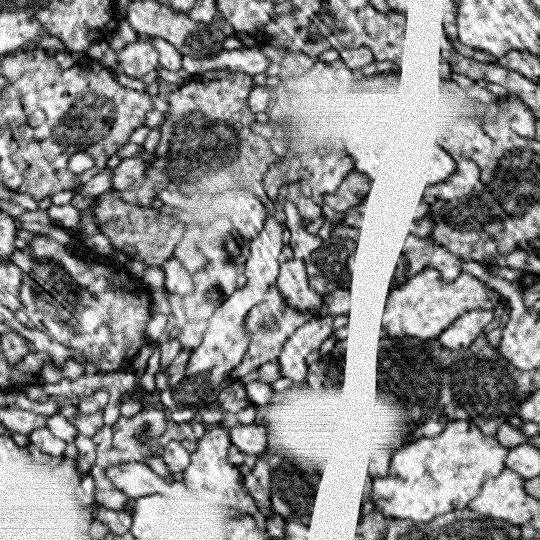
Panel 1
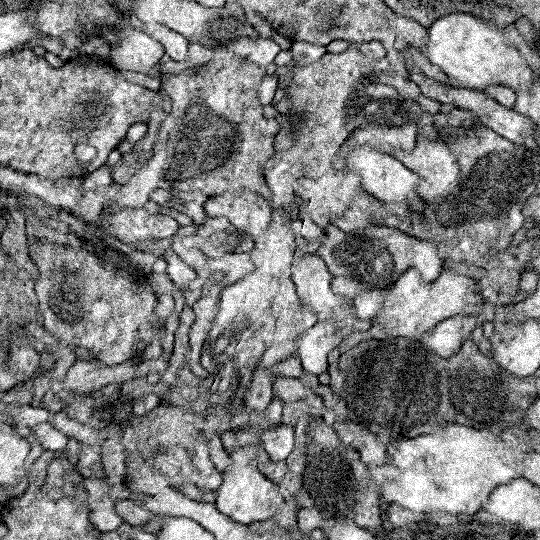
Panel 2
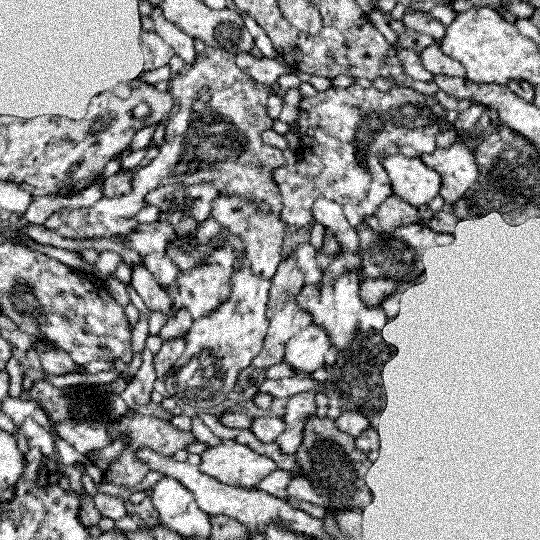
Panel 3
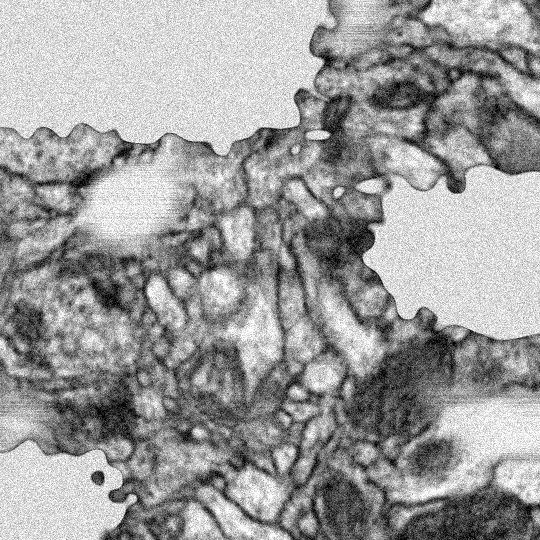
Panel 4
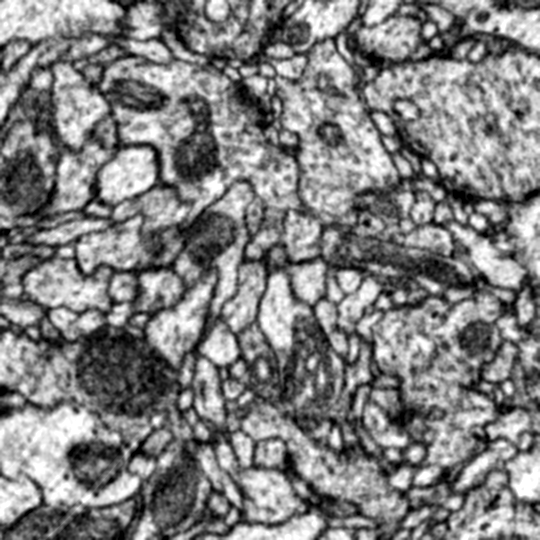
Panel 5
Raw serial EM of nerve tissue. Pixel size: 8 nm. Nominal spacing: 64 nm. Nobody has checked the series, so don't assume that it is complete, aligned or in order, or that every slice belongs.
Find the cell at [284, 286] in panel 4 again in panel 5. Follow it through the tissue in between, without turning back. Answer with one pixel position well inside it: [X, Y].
[242, 311]

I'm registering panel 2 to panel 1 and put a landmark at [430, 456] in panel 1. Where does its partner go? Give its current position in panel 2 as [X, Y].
[431, 454]

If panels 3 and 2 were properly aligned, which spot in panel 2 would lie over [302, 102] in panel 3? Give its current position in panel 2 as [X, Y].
[296, 77]

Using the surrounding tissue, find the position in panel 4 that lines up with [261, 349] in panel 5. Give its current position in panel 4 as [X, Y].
[273, 373]

